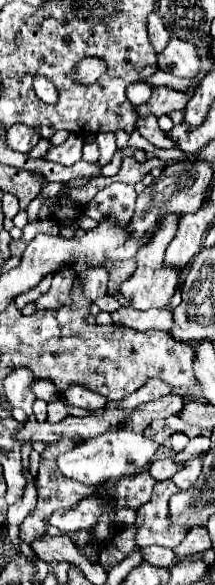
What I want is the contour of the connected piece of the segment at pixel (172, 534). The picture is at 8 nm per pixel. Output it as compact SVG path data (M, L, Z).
M171 479L155 483L151 499L137 509L137 523L139 523L139 531L135 535L137 545L141 547L161 545L173 549L185 539L187 529L171 525L171 517L167 509L169 497L177 491L179 489Z

